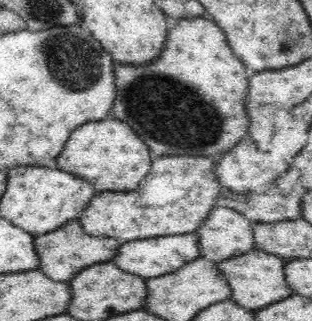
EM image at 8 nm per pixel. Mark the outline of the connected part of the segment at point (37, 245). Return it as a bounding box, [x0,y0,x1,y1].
[32,219,122,282]

